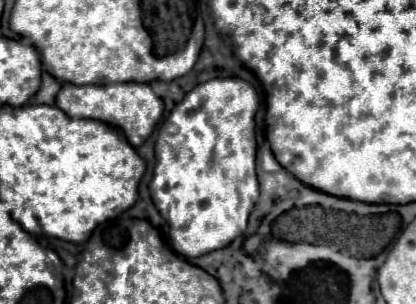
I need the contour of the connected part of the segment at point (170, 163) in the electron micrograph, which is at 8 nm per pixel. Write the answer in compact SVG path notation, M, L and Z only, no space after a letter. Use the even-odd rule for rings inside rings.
M215 78L195 86L161 124L155 142L156 165L149 192L153 204L169 224L169 240L177 254L185 258L197 258L227 246L231 240L245 232L249 212L259 198L259 184L255 171L257 108L259 98L249 82L241 78Z

